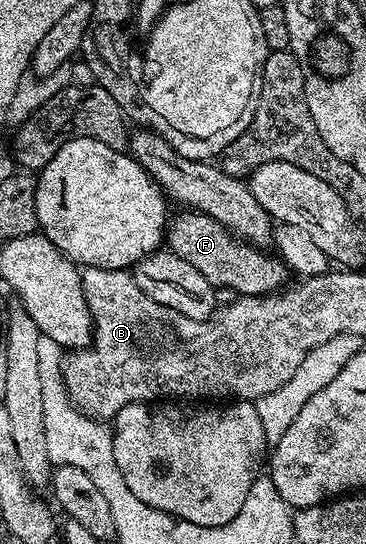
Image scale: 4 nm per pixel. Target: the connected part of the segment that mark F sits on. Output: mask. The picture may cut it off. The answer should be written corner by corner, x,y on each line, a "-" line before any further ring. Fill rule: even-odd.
181,209
178,212
167,224
168,250
183,257
187,265
199,269
213,288
230,287
238,296
272,295
290,282
291,272
276,254
265,255
269,253
232,235
215,217
207,217
202,211

